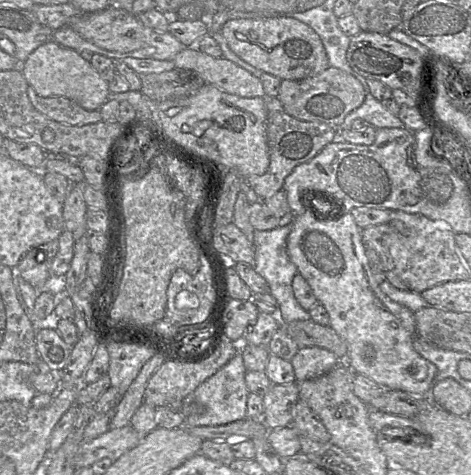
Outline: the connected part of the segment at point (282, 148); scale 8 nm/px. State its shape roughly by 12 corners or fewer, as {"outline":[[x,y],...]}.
{"outline":[[264,102],[270,165],[246,178],[261,201],[337,138],[328,124]]}

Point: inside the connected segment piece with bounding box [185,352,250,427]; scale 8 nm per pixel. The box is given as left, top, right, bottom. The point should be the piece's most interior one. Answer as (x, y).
(224, 395)

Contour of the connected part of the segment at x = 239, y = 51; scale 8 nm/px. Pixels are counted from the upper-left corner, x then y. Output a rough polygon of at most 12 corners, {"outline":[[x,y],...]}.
{"outline":[[292,17],[229,19],[243,61],[280,80],[330,67],[319,35]]}

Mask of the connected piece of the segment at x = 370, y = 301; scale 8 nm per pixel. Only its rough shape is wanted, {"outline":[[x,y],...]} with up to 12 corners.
{"outline":[[308,196],[287,252],[346,364],[427,397],[414,312],[375,280],[350,212]]}

